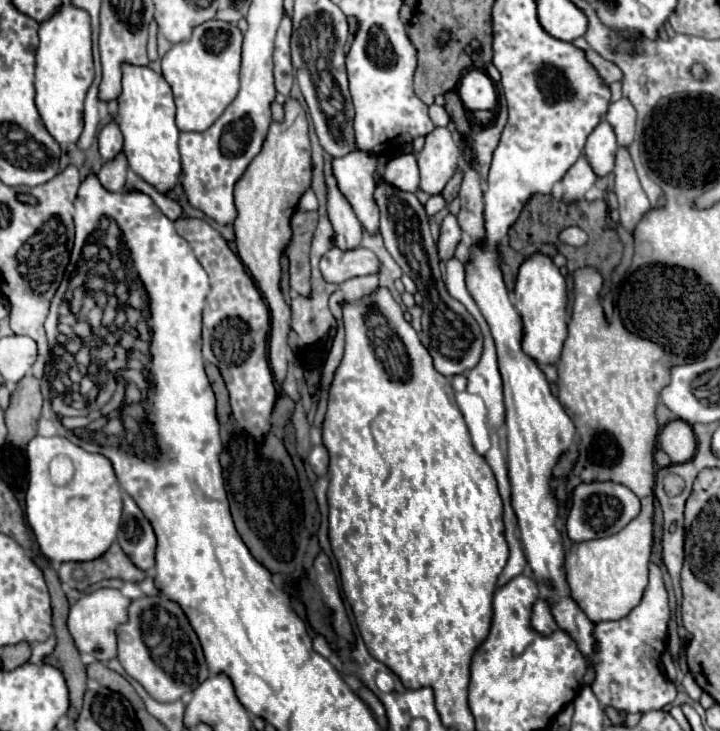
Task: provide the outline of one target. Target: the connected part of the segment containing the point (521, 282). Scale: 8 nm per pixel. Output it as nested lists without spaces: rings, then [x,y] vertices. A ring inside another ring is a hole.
[[[543,253],[529,255],[519,267],[513,305],[521,313],[525,325],[523,351],[537,363],[555,363],[561,355],[567,337],[567,301],[567,281],[553,259]]]

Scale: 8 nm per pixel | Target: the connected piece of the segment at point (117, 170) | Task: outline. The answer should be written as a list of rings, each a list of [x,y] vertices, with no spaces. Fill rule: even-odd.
[[[121,151],[117,157],[113,157],[113,161],[103,163],[99,179],[109,191],[121,191],[125,187],[125,173],[127,173],[127,157]]]

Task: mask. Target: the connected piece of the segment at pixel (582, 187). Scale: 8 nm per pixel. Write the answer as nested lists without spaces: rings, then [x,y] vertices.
[[[581,155],[563,177],[563,185],[565,185],[563,201],[573,203],[577,199],[583,199],[583,195],[593,187],[595,181],[597,181],[597,175],[593,173],[593,167],[589,165],[587,157]]]

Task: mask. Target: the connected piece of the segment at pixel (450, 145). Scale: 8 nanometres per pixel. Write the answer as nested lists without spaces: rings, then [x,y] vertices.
[[[435,127],[425,137],[425,147],[417,155],[417,163],[421,171],[419,187],[429,195],[441,193],[460,163],[464,163],[459,134],[451,133],[447,127]]]

